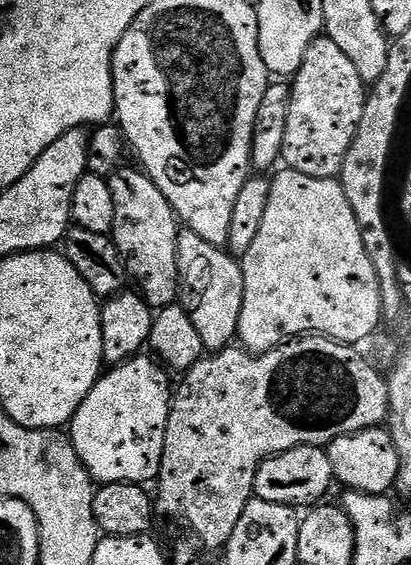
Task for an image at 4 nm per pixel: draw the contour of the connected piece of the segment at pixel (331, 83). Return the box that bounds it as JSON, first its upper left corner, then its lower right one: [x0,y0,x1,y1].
[280,36,368,178]

